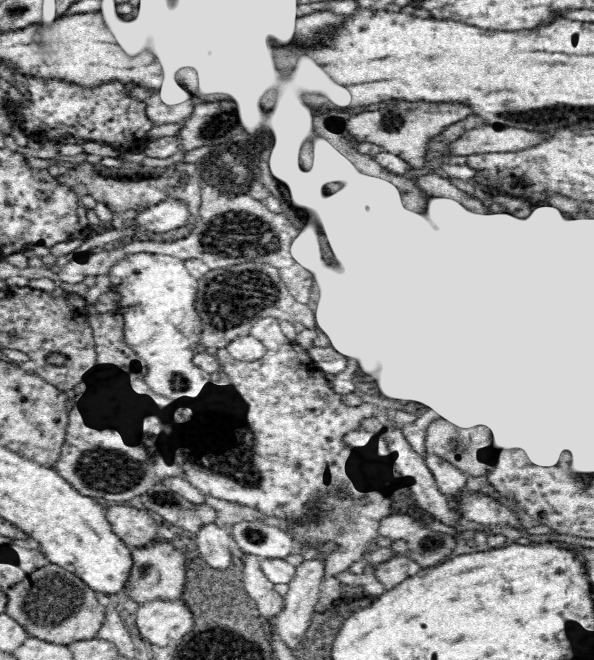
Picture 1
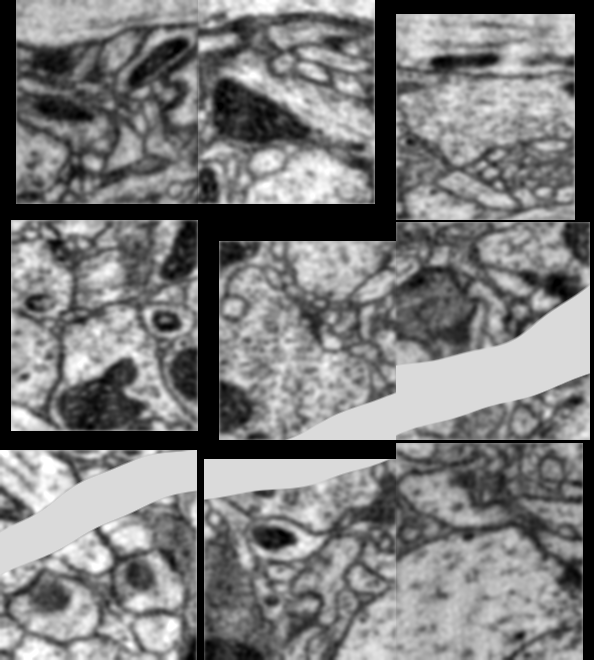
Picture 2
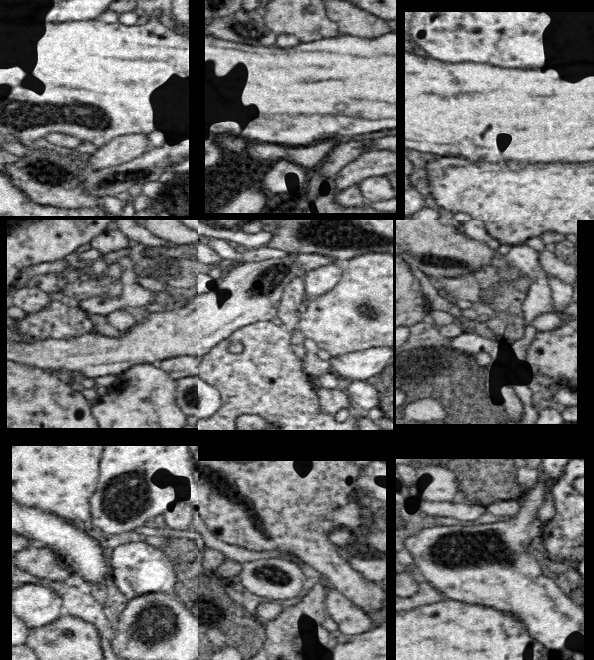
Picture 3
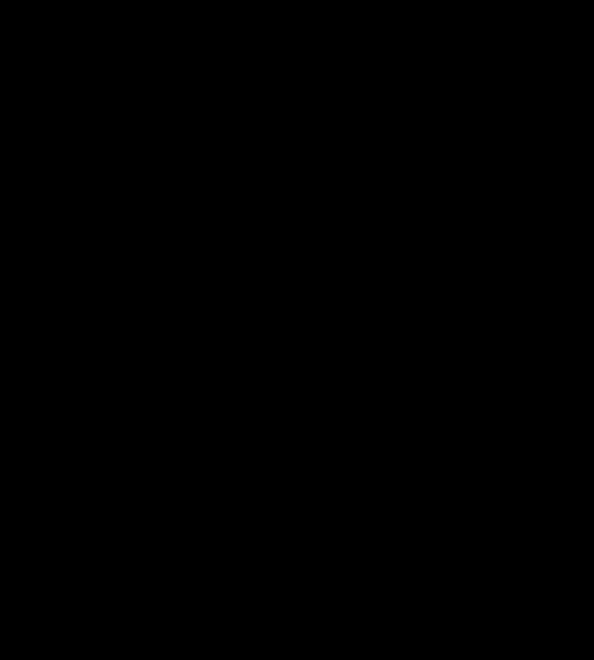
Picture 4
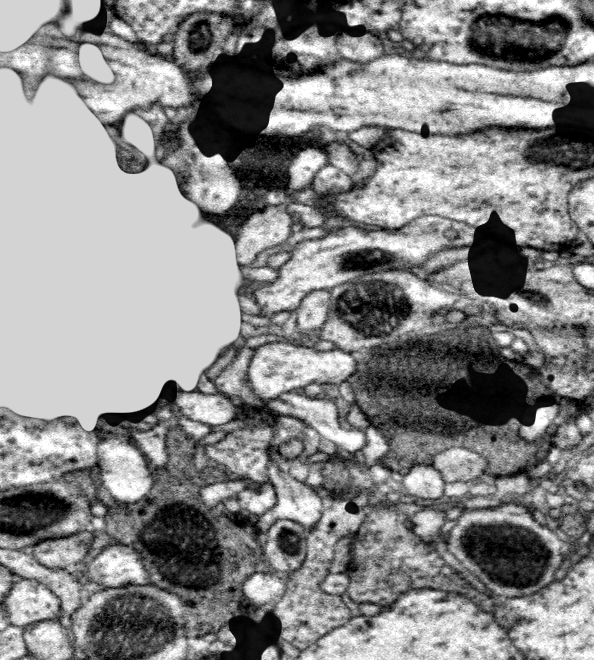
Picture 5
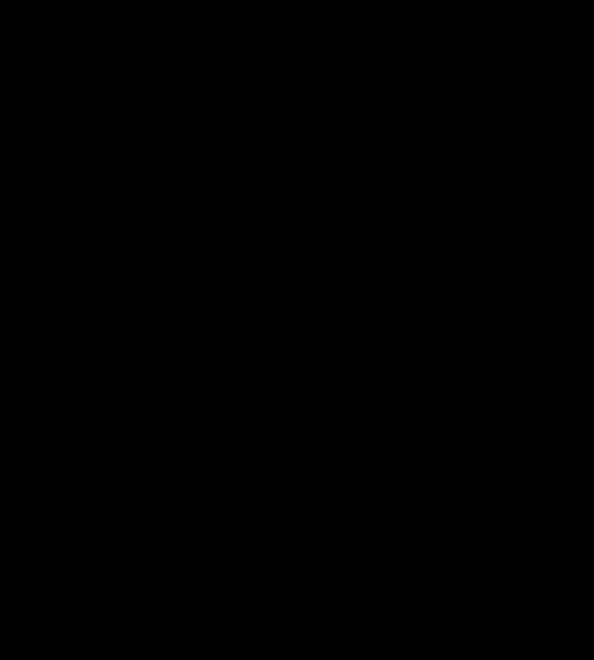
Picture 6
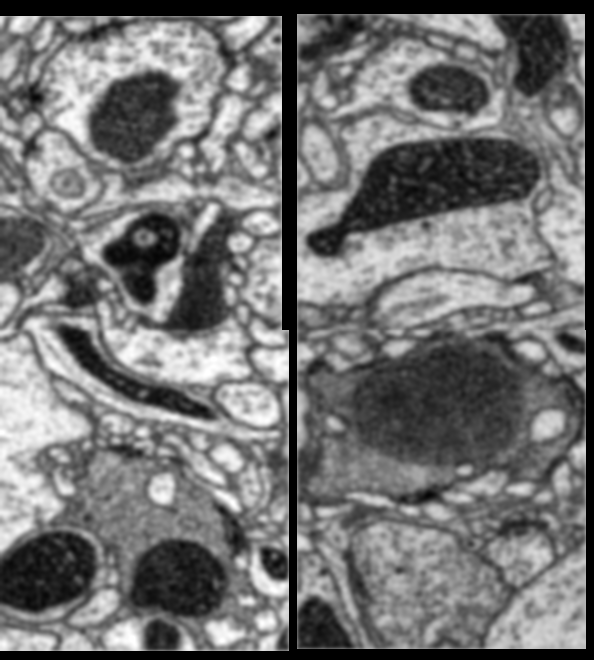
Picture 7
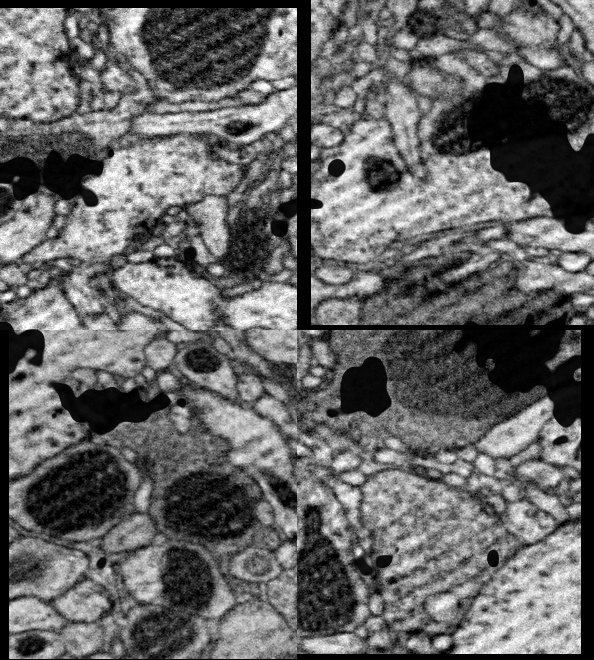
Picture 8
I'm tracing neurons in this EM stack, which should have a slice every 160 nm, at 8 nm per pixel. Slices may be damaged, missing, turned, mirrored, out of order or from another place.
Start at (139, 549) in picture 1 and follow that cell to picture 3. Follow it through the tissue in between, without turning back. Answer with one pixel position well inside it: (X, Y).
(159, 626)

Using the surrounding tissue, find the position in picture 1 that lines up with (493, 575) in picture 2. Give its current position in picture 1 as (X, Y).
(507, 603)

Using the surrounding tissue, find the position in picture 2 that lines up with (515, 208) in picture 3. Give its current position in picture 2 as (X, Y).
(446, 114)

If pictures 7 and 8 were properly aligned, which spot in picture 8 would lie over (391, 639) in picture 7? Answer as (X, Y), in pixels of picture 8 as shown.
(385, 589)

